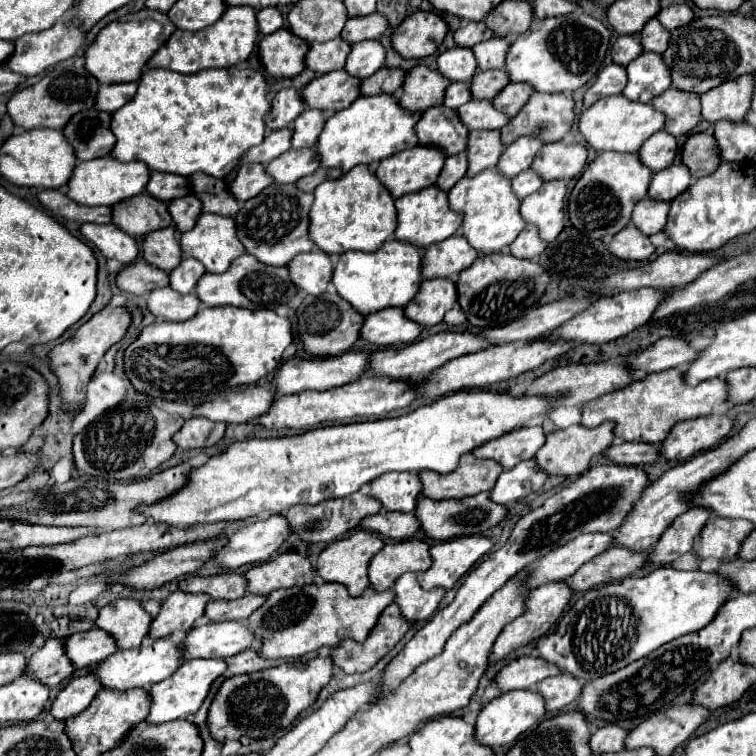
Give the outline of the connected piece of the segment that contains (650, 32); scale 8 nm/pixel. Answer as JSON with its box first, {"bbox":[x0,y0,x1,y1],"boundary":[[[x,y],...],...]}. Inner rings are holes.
{"bbox":[640,17,670,53],"boundary":[[[654,17],[646,23],[646,27],[640,33],[644,51],[654,51],[654,53],[664,53],[664,49],[668,49],[668,41],[670,41],[670,31],[664,29],[660,25],[660,21]]]}

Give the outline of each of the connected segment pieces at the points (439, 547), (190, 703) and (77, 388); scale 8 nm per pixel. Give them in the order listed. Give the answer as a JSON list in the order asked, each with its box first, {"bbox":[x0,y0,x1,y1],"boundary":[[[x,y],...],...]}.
[{"bbox":[420,537,492,591],"boundary":[[[458,537],[452,541],[436,543],[430,549],[432,567],[422,573],[420,585],[430,591],[436,587],[452,589],[456,581],[488,551],[492,549],[492,541],[488,537]]]},{"bbox":[146,659,226,725],"boundary":[[[190,659],[190,661],[184,661],[180,665],[180,669],[176,669],[176,673],[172,673],[172,677],[168,677],[168,679],[164,679],[164,681],[160,681],[148,689],[152,705],[150,705],[150,713],[146,717],[146,723],[160,725],[160,723],[186,719],[186,717],[194,715],[200,709],[202,701],[206,699],[212,681],[220,673],[224,673],[224,669],[226,669],[226,663],[222,659]]]},{"bbox":[50,305,132,403],"boundary":[[[108,305],[102,311],[98,311],[90,321],[86,321],[82,327],[78,327],[74,337],[70,337],[68,341],[56,345],[50,351],[50,363],[52,363],[54,373],[60,379],[60,391],[62,391],[62,399],[66,403],[84,401],[86,383],[92,379],[94,369],[98,367],[104,353],[124,337],[130,321],[132,321],[132,315],[130,315],[128,307],[110,307]]]}]

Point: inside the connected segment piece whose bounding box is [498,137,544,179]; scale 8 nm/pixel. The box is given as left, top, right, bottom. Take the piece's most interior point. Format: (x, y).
(519, 156)

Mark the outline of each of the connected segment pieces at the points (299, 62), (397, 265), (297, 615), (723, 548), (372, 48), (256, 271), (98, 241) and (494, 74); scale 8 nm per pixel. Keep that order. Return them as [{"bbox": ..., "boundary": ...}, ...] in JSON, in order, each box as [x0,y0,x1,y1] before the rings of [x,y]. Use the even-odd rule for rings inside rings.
[{"bbox":[260,27,310,77],"boundary":[[[282,27],[260,41],[260,59],[272,77],[296,77],[306,67],[304,57],[308,49],[310,45],[304,39]]]},{"bbox":[332,239,422,315],"boundary":[[[390,239],[378,251],[360,253],[348,251],[336,259],[332,283],[336,285],[340,297],[352,303],[362,315],[376,313],[386,307],[404,307],[412,301],[422,283],[422,257],[420,247],[408,245],[404,241]]]},{"bbox":[246,583,394,659],"boundary":[[[340,583],[304,585],[278,589],[266,597],[266,603],[256,609],[246,621],[246,627],[260,641],[256,643],[260,657],[280,659],[280,657],[302,657],[310,651],[336,647],[342,639],[364,641],[378,621],[378,615],[386,605],[394,603],[394,593],[374,591],[368,587],[362,597],[350,597]]]},{"bbox":[694,515,754,561],"boundary":[[[710,515],[700,531],[700,541],[694,545],[694,553],[700,559],[716,557],[720,561],[728,561],[734,555],[738,555],[744,537],[752,529],[754,525],[744,519],[730,521],[730,519]]]},{"bbox":[346,39,386,79],"boundary":[[[368,39],[352,45],[352,51],[346,59],[346,71],[354,77],[366,79],[372,73],[376,73],[386,59],[386,49],[378,39]]]},{"bbox":[196,253,298,309],"boundary":[[[250,253],[240,255],[226,273],[206,273],[196,287],[198,299],[208,307],[236,305],[246,309],[276,309],[280,305],[286,305],[292,297],[296,297],[296,293],[298,289],[288,277],[288,267],[264,265],[256,261],[256,257],[250,257]]]},{"bbox":[82,223,138,265],"boundary":[[[84,223],[82,235],[98,247],[108,259],[118,259],[124,265],[130,265],[138,257],[138,243],[134,237],[118,229],[114,223],[108,225],[96,225],[96,223]]]},{"bbox":[472,69,510,99],"boundary":[[[506,69],[478,71],[472,79],[472,97],[474,99],[494,99],[508,83],[510,81],[508,81]]]}]

